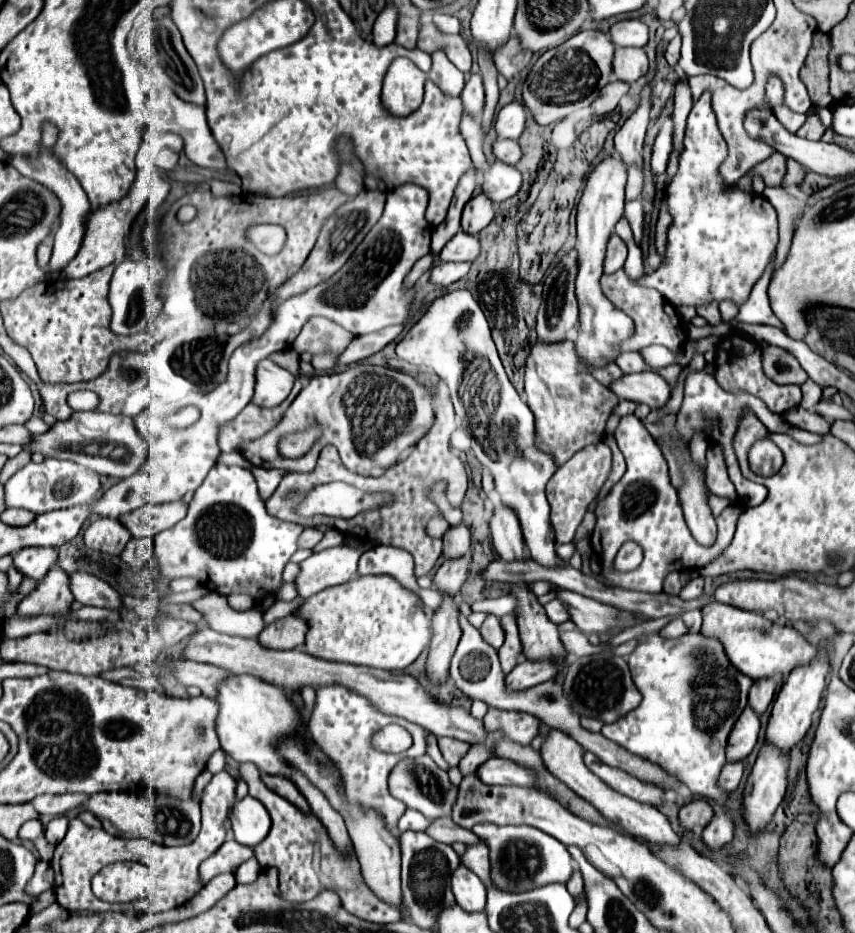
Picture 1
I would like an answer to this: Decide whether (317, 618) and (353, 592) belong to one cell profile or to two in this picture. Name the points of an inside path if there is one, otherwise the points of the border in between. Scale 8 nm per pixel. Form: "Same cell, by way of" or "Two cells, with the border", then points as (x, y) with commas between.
Same cell, by way of (332, 605)

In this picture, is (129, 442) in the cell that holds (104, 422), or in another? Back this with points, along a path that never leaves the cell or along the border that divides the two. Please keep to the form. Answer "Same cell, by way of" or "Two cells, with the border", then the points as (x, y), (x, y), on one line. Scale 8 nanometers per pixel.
Same cell, by way of (115, 425)

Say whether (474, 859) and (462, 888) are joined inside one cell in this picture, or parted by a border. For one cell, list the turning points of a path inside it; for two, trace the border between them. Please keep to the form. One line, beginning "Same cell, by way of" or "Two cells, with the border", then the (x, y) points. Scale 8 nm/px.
Two cells, with the border (460, 864), (463, 864), (465, 867), (471, 869), (471, 871), (473, 871), (475, 875), (478, 875), (479, 879), (482, 879), (482, 882), (488, 886)

